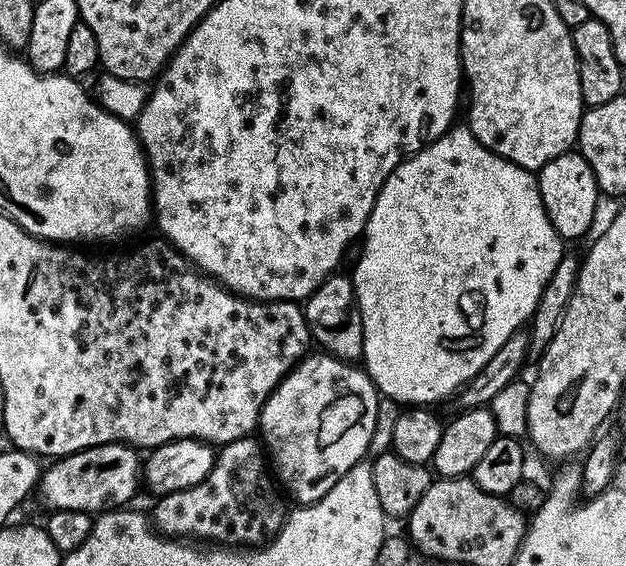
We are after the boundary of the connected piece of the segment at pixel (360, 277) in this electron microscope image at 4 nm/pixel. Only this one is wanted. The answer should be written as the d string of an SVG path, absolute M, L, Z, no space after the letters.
M452 125L436 142L429 142L416 154L404 158L398 168L387 177L367 218L367 229L361 235L363 251L355 262L355 299L359 301L363 321L361 362L380 395L400 404L435 404L431 402L439 402L447 397L450 399L462 390L473 375L481 372L481 368L485 368L485 364L493 360L493 352L497 352L497 348L501 348L501 344L505 344L505 340L509 340L515 330L530 323L537 308L537 300L541 300L541 292L549 276L553 276L553 268L557 268L565 253L564 239L559 237L545 212L538 177L532 171L497 156L481 145L475 139L470 125L459 125Z

